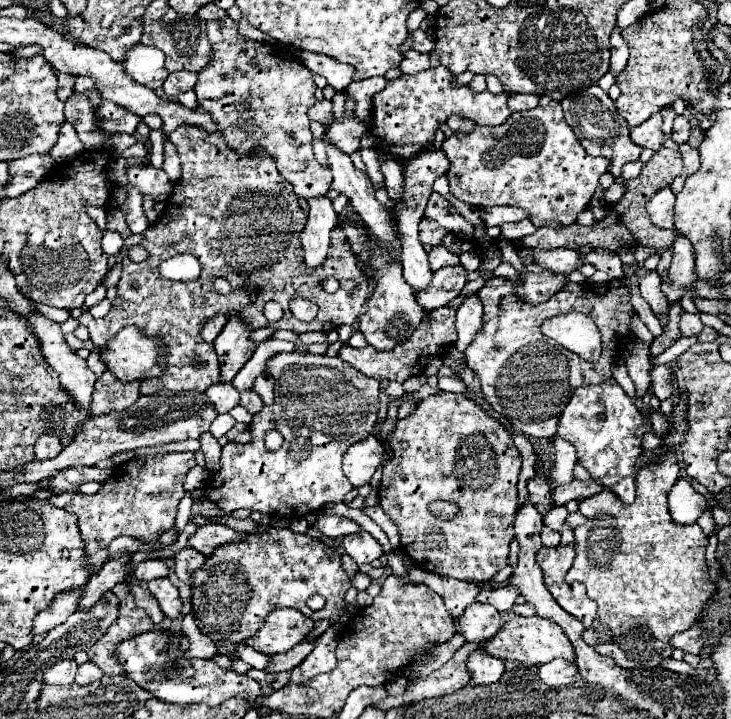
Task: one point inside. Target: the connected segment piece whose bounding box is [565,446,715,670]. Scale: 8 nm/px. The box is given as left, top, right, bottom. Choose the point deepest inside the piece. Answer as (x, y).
(649, 576)

